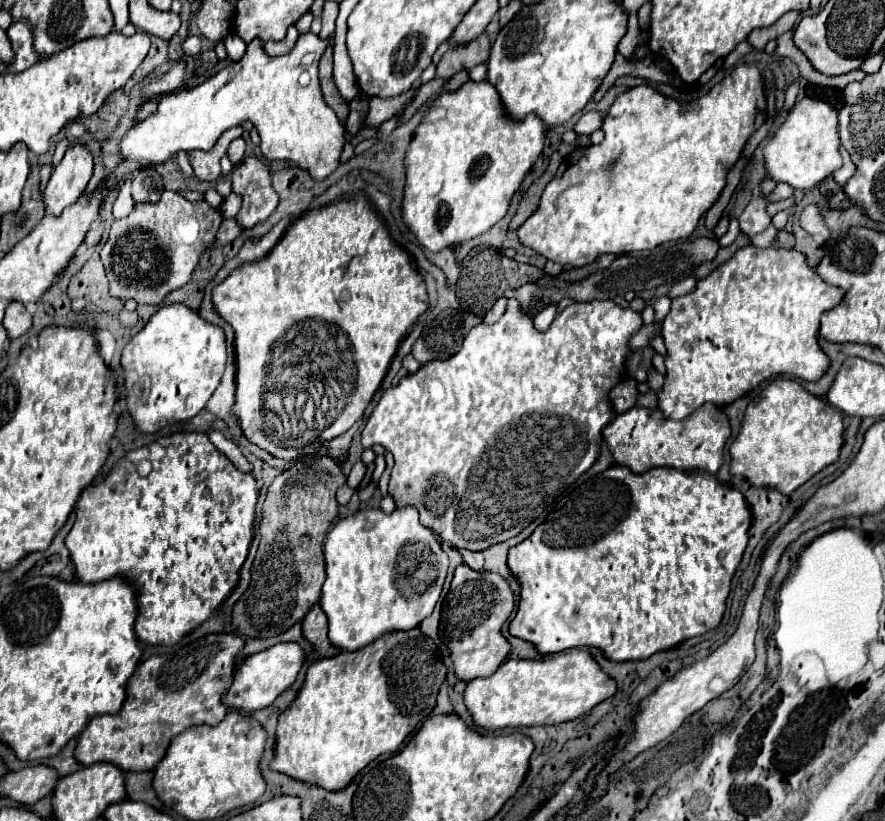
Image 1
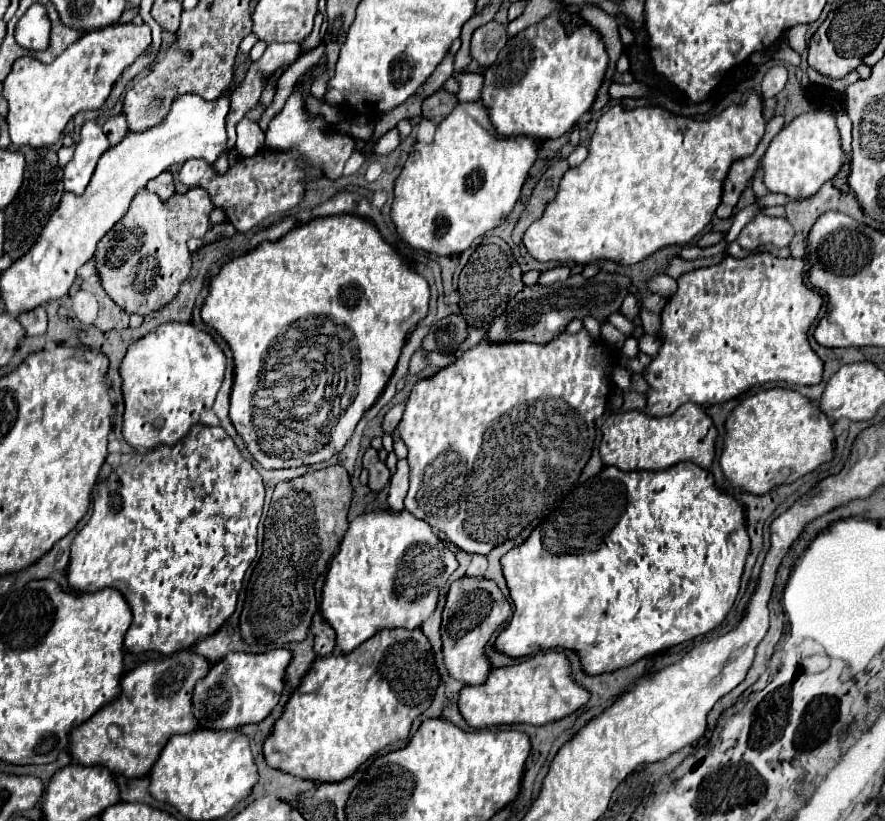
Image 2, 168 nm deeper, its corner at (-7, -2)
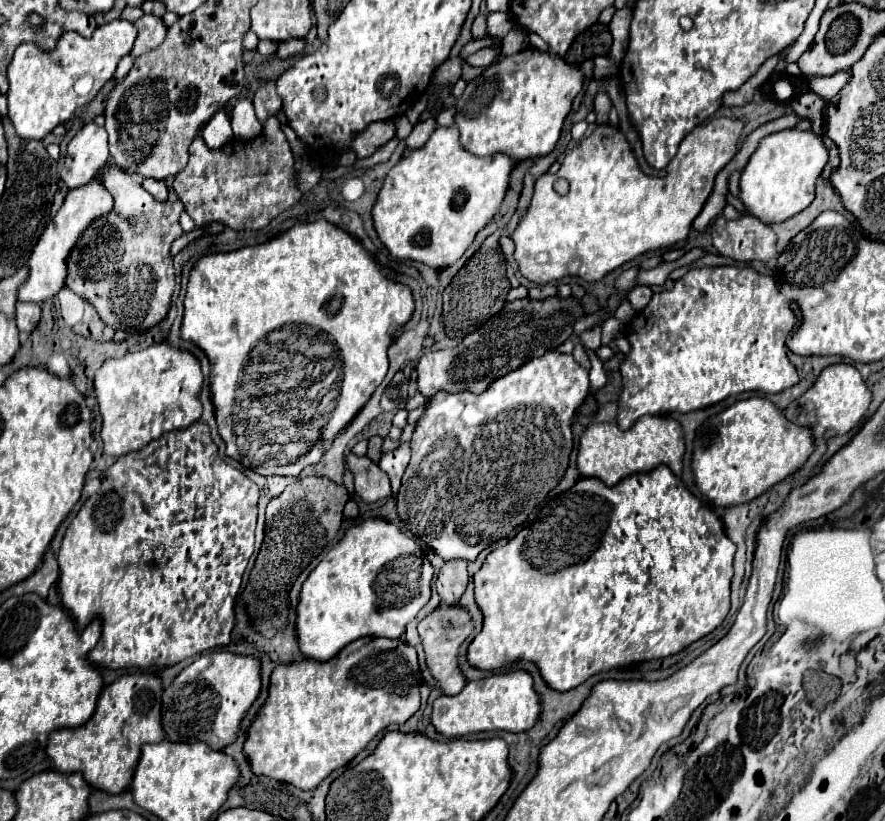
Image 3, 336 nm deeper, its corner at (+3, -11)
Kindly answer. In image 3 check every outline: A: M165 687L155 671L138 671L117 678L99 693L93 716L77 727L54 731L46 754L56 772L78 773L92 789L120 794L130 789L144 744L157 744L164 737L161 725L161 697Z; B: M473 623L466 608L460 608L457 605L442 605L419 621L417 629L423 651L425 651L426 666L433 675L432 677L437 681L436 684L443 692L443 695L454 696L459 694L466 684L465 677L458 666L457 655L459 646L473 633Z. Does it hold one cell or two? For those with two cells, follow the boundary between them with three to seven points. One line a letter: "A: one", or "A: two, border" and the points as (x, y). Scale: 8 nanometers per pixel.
A: one
B: one

